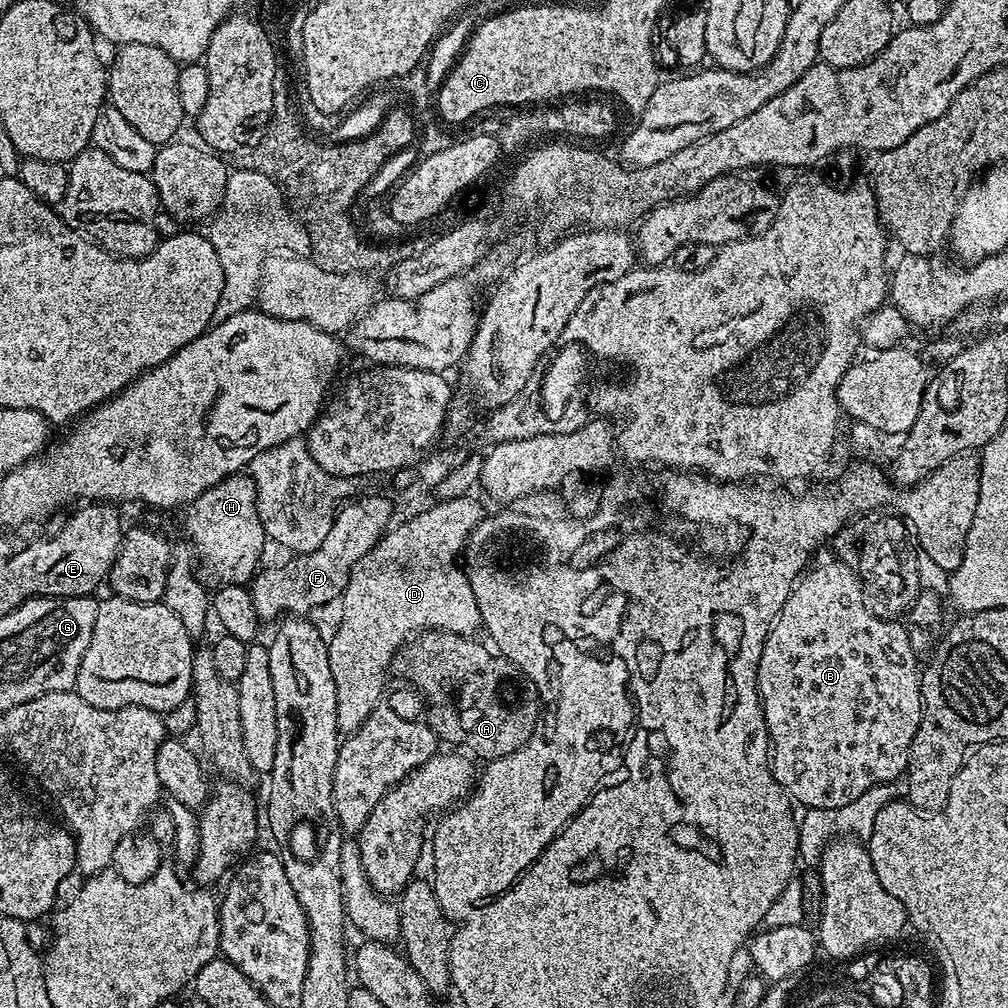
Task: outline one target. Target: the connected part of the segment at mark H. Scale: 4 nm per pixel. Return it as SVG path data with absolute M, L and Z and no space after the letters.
M250 475L226 477L187 505L184 514L184 532L200 555L198 575L205 588L215 590L235 584L247 585L256 576L266 537L256 507L256 486Z

